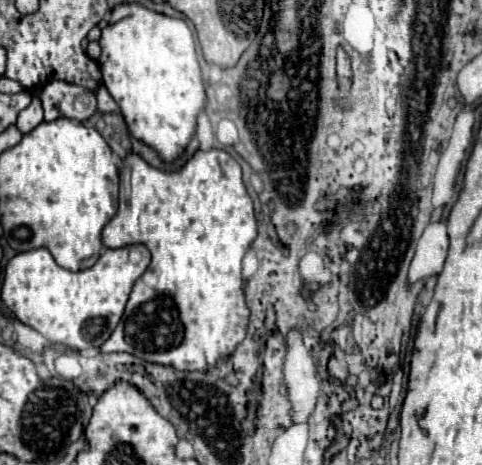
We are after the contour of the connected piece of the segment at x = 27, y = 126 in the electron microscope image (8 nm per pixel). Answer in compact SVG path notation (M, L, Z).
M33 97L31 105L25 107L25 109L19 113L17 127L19 127L21 133L29 133L29 131L35 129L41 121L43 121L43 107L41 107L41 101Z

